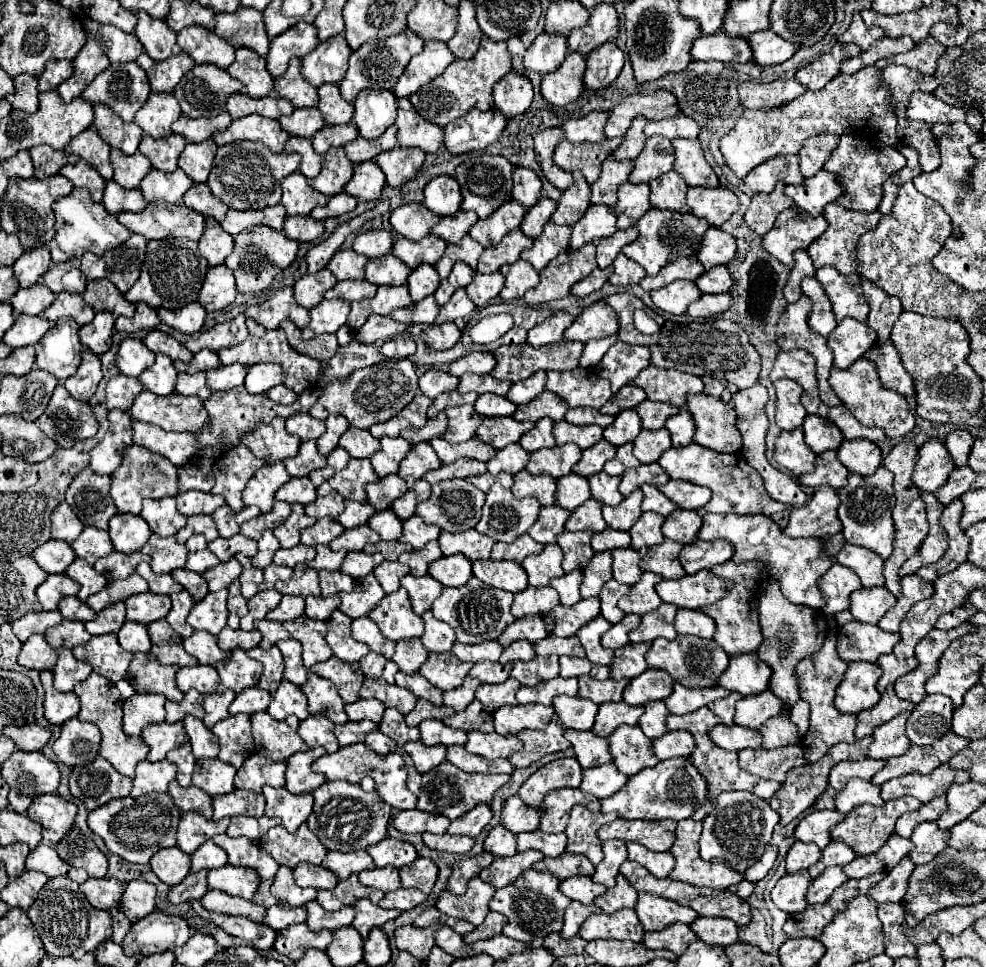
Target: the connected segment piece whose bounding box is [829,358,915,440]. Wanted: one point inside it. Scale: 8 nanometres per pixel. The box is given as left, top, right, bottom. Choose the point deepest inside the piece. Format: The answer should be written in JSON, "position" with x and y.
{"position":[858,387]}

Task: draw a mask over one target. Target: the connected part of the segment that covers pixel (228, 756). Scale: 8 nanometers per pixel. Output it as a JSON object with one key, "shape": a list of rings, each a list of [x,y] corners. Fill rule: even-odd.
{"shape":[[[247,714],[229,716],[217,722],[211,732],[219,738],[219,760],[241,768],[243,760],[255,752],[253,734],[251,734],[251,720]]]}

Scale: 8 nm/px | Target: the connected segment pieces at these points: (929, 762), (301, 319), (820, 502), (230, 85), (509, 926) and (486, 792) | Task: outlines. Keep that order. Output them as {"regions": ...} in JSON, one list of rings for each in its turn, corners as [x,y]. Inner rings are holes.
{"regions":[[[[949,732],[945,734],[941,740],[937,740],[931,746],[911,746],[907,750],[907,754],[897,756],[897,758],[889,758],[883,766],[883,770],[879,770],[871,778],[871,782],[877,786],[881,786],[883,782],[891,780],[891,778],[899,778],[911,772],[917,774],[931,774],[937,766],[941,766],[943,762],[947,762],[949,758],[953,758],[957,752],[961,752],[965,746],[969,744],[969,740]]],[[[293,288],[279,290],[275,296],[259,306],[249,306],[245,316],[263,324],[267,330],[275,330],[283,320],[291,320],[299,328],[309,324],[309,310],[295,302]]],[[[819,486],[807,504],[791,510],[785,534],[791,538],[827,538],[841,532],[841,520],[837,518],[839,504],[837,490]]],[[[197,64],[193,66],[181,82],[175,86],[173,94],[179,100],[179,106],[185,116],[217,116],[225,110],[227,96],[241,92],[243,84],[229,76],[227,70],[215,64]]],[[[527,868],[523,876],[515,878],[515,884],[509,884],[507,888],[499,888],[495,892],[491,900],[491,910],[497,910],[507,918],[503,926],[503,934],[507,938],[519,942],[533,942],[563,928],[563,912],[569,902],[571,900],[559,892],[559,878],[551,876],[549,872],[537,872],[533,868]]],[[[441,762],[439,766],[435,766],[431,772],[423,774],[423,782],[421,782],[421,794],[419,794],[419,802],[417,802],[417,808],[423,810],[423,812],[435,812],[435,814],[443,814],[443,816],[449,816],[451,820],[459,818],[461,814],[469,812],[473,806],[485,802],[489,804],[495,790],[499,790],[503,784],[509,782],[509,776],[507,774],[467,774],[459,768],[455,768],[453,764],[449,762]],[[441,782],[449,782],[451,784],[451,794],[445,798],[445,802],[441,802],[441,798],[437,796],[437,786]]]]}

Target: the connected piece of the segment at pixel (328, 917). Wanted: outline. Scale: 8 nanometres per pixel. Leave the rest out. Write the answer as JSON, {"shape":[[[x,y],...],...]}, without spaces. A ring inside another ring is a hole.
{"shape":[[[315,900],[313,902],[307,902],[305,904],[307,908],[307,926],[313,930],[313,932],[319,932],[319,930],[337,930],[341,926],[347,926],[353,922],[353,908],[341,908],[337,912],[327,912],[323,910]]]}

